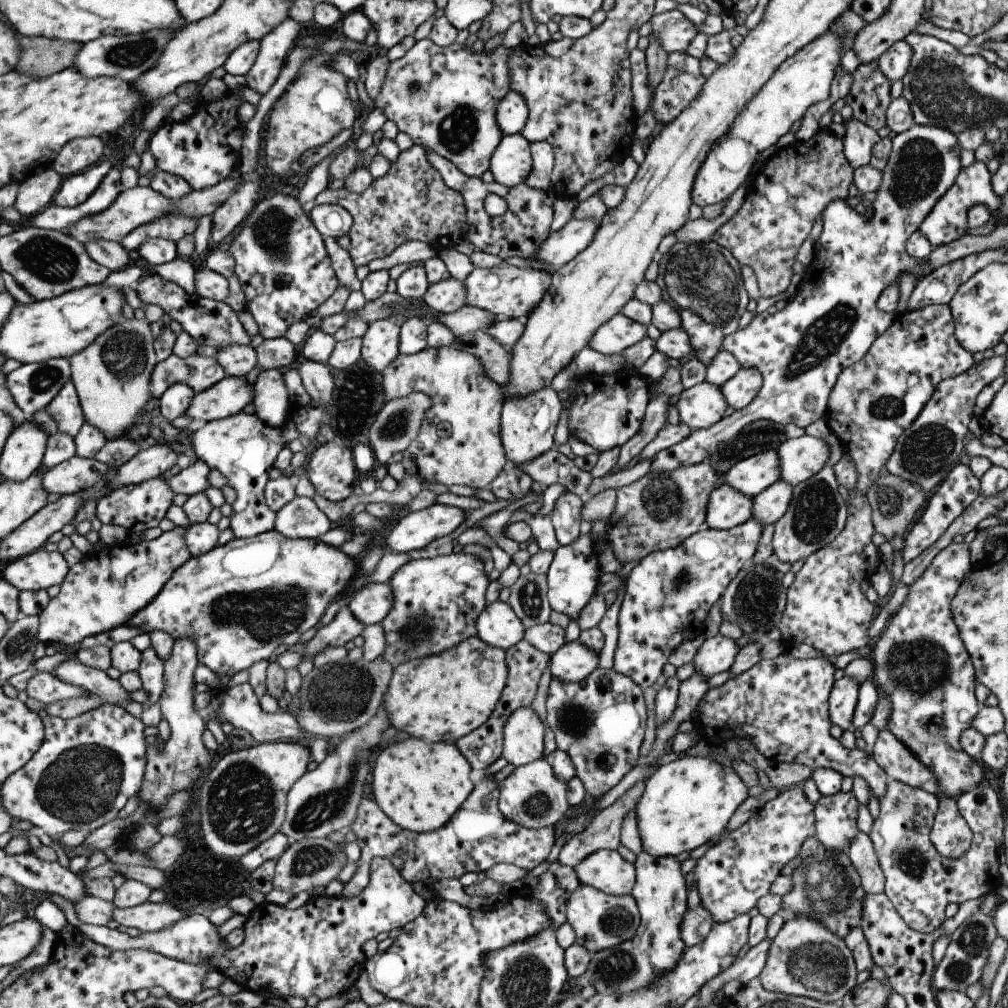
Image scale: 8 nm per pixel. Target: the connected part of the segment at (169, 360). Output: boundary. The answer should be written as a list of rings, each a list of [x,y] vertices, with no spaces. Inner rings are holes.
[[[171,353],[152,370],[149,390],[152,398],[159,398],[167,387],[175,383],[185,383],[194,393],[200,393],[223,377],[227,376],[213,357],[204,357],[196,353],[179,358]]]

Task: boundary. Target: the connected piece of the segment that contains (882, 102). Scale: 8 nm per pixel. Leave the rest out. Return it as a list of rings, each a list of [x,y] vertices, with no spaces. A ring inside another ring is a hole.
[[[876,61],[861,63],[852,72],[849,92],[844,96],[844,104],[852,110],[852,117],[874,131],[885,126],[885,111],[889,106],[888,81],[879,70]]]

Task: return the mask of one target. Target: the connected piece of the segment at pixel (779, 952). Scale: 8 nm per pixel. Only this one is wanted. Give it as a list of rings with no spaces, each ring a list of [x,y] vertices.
[[[797,915],[796,917],[786,918],[775,937],[771,939],[765,966],[761,969],[757,978],[760,985],[769,992],[783,993],[793,997],[809,997],[814,1001],[826,1003],[839,1003],[840,998],[856,985],[857,973],[854,958],[844,943],[844,939],[833,934],[819,921]]]

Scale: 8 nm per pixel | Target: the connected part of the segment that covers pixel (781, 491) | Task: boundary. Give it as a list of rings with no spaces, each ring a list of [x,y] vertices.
[[[779,479],[774,484],[771,484],[766,490],[757,494],[752,498],[751,519],[761,523],[762,527],[770,523],[775,523],[787,511],[789,502],[792,498],[793,488],[793,485],[789,485],[787,482]]]

